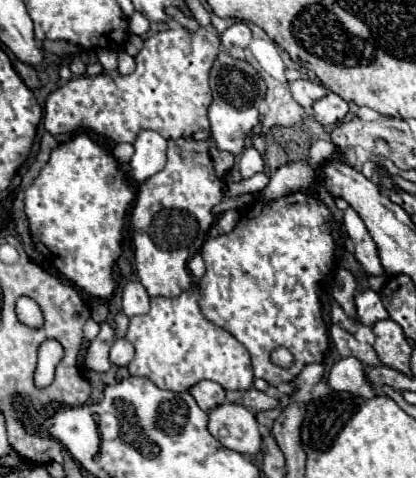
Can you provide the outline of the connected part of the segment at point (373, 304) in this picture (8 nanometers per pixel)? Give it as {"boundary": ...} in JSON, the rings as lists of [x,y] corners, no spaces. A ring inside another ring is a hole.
{"boundary":[[[365,291],[361,295],[355,297],[355,303],[357,303],[357,317],[363,325],[373,325],[381,319],[387,319],[389,313],[385,311],[383,303],[381,303],[381,297],[377,291]]]}

